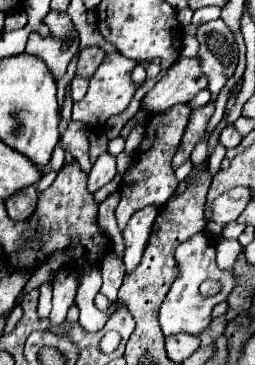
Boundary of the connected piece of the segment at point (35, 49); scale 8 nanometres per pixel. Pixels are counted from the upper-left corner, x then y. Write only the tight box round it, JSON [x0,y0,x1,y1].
[26,29,78,81]

